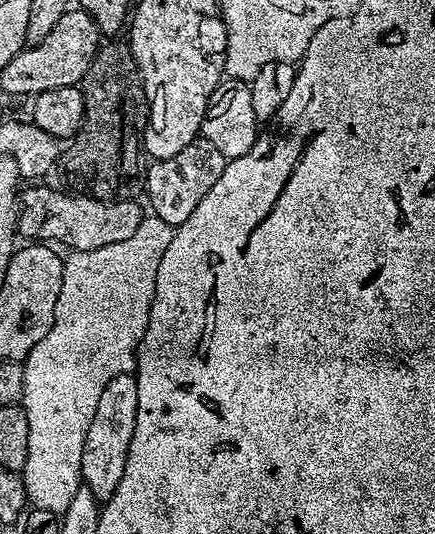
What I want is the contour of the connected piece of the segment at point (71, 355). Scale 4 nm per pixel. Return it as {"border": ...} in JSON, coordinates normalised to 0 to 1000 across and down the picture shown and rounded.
{"border":[[[340,399],[317,421],[317,429],[303,442],[290,444],[290,451],[271,451],[271,459],[234,459],[234,466],[207,466],[205,470],[166,470],[145,479],[147,502],[143,504],[143,541],[133,541],[133,571],[124,571],[124,609],[78,654],[55,670],[55,704],[60,706],[60,728],[51,760],[60,773],[60,788],[69,796],[69,818],[64,820],[64,846],[55,865],[55,906],[64,925],[64,940],[80,953],[106,953],[115,961],[140,966],[170,933],[170,923],[189,908],[184,880],[189,878],[189,833],[198,833],[198,803],[207,803],[207,788],[216,788],[216,766],[225,766],[225,743],[234,743],[234,728],[262,713],[262,706],[310,697],[313,654],[322,648],[322,635],[336,624],[336,609],[345,594],[345,571],[354,564],[354,541],[363,526],[363,496],[372,496],[372,474],[382,474],[382,459],[391,459],[400,438],[400,427],[372,406]]]}

